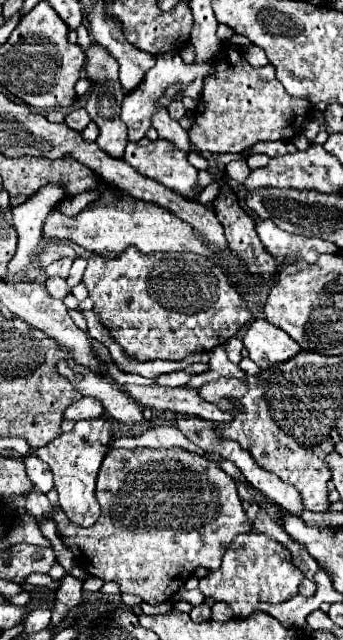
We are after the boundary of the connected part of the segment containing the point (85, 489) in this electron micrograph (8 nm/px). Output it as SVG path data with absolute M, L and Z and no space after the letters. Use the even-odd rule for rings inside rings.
M98 417L98 419L78 421L70 433L62 433L48 445L36 449L36 455L44 463L48 463L50 471L54 473L54 489L58 491L60 507L64 509L68 519L80 527L90 527L100 517L100 505L96 499L94 483L110 441L112 441L110 423Z

